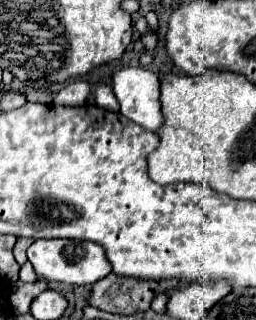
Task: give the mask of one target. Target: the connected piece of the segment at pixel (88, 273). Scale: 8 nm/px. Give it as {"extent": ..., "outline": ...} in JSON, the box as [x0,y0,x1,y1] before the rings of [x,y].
{"extent":[27,239,111,285],"outline":[[[39,239],[27,249],[27,259],[35,273],[45,281],[59,281],[71,285],[93,285],[111,273],[111,263],[105,249],[93,241],[79,239]]]}

